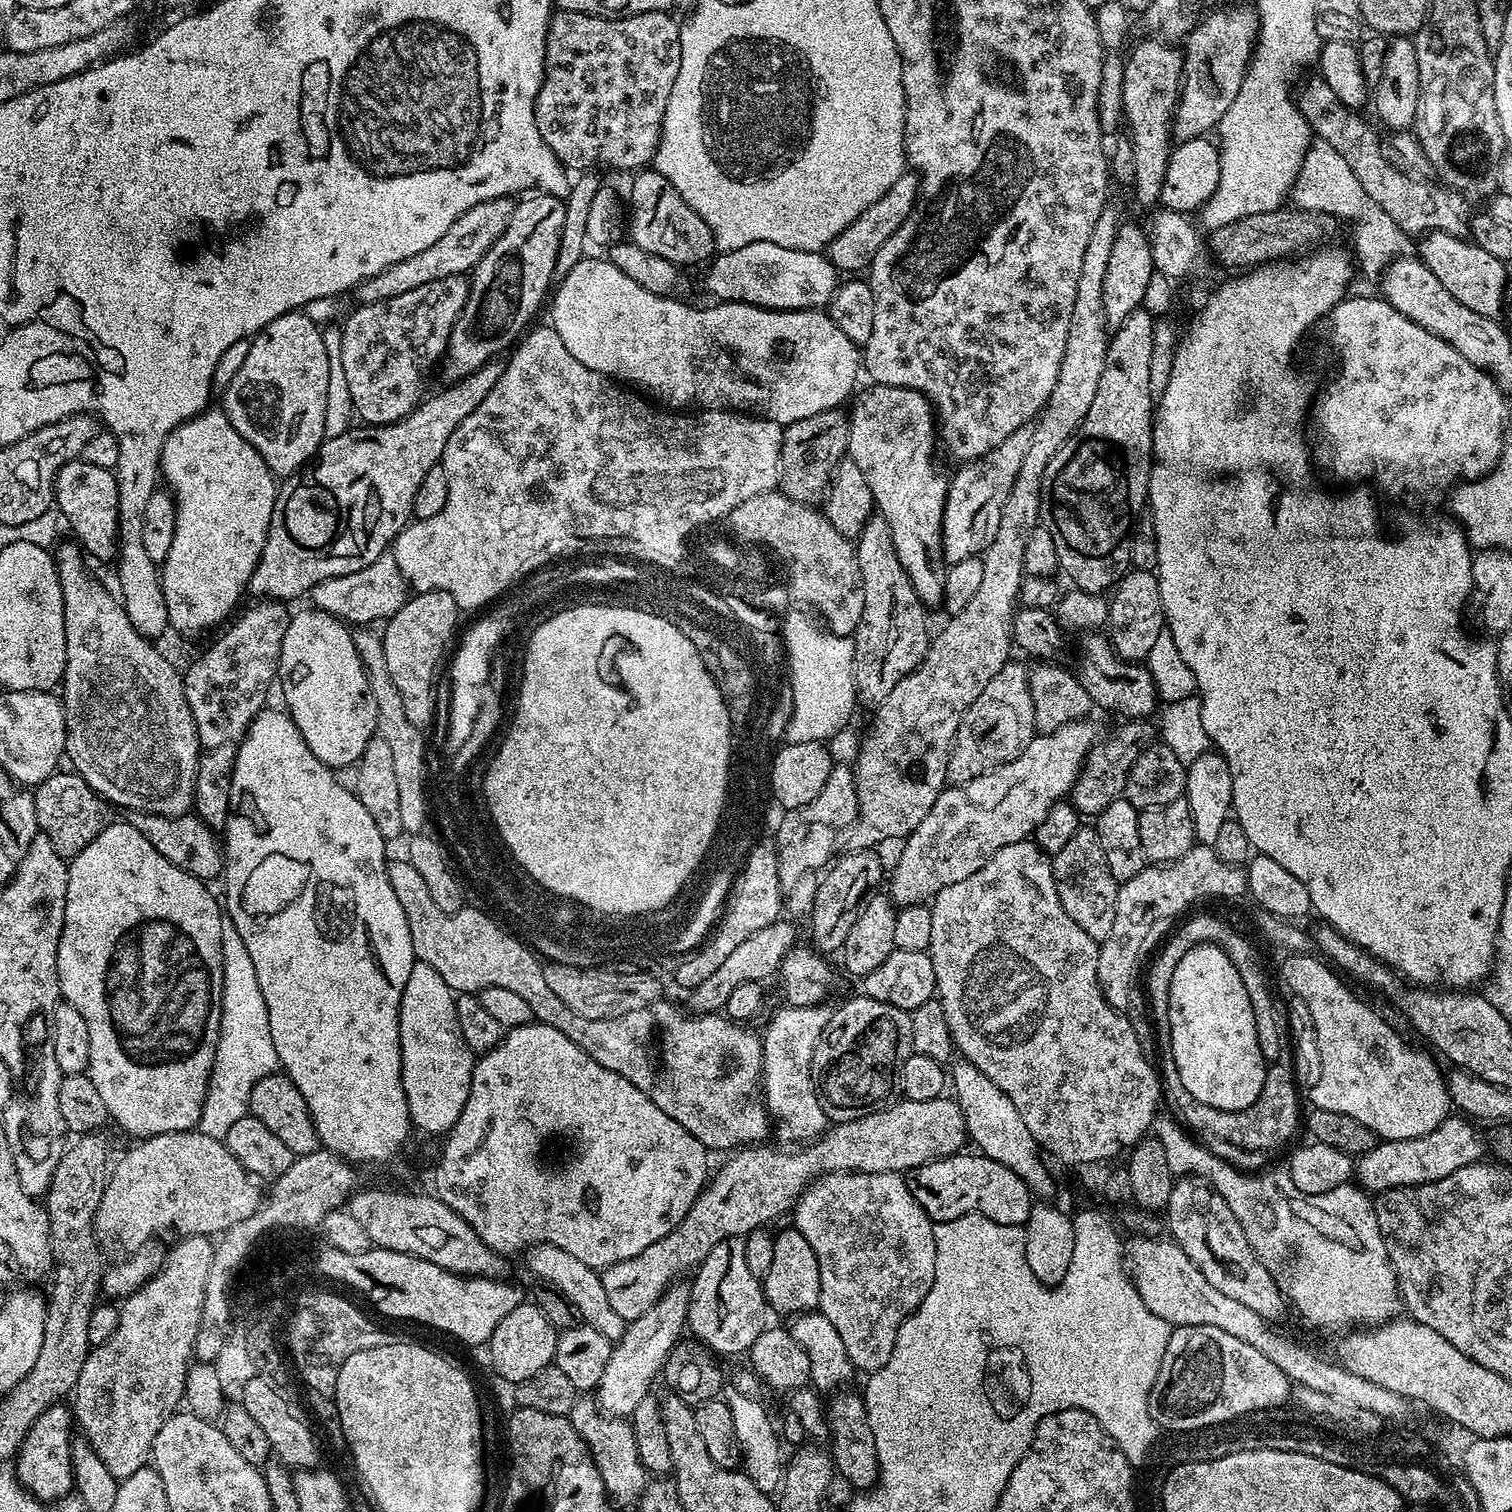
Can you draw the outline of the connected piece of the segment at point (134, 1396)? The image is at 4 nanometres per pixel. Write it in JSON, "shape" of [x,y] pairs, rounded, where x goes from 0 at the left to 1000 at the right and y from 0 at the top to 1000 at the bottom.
{"shape":[[[122,817],[117,819],[116,821],[117,823],[114,824],[111,831],[110,829],[110,833],[106,835],[105,840],[91,854],[86,856],[79,863],[78,880],[75,880],[75,883],[70,888],[63,890],[59,894],[57,901],[54,903],[54,909],[52,909],[52,914],[49,919],[49,923],[46,926],[46,931],[49,935],[50,941],[52,942],[52,946],[53,944],[56,946],[54,947],[55,952],[58,952],[60,956],[62,956],[65,964],[67,964],[67,967],[70,967],[70,972],[73,972],[73,975],[75,975],[75,978],[78,979],[86,978],[86,975],[89,975],[89,972],[96,970],[97,964],[101,960],[102,951],[104,948],[104,946],[107,946],[107,940],[110,940],[110,938],[112,938],[114,935],[120,931],[122,926],[122,915],[124,911],[126,900],[128,897],[130,883],[132,879],[132,870],[135,868],[135,854],[136,853],[136,845],[139,843],[139,837],[142,832],[142,823],[137,817]]]}

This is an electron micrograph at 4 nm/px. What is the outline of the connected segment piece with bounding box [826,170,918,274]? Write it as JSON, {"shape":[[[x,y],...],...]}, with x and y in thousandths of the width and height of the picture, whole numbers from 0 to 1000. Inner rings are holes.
{"shape":[[[599,112],[594,118],[594,120],[591,120],[589,123],[589,126],[586,126],[586,128],[583,128],[583,131],[581,131],[581,134],[578,134],[575,136],[573,136],[573,139],[570,139],[570,142],[567,142],[567,144],[565,144],[565,147],[562,147],[562,149],[560,149],[560,152],[557,152],[557,155],[554,155],[548,162],[546,169],[548,172],[558,181],[569,181],[569,180],[576,175],[578,168],[583,163],[583,160],[586,160],[586,157],[589,157],[589,155],[591,155],[591,152],[594,152],[594,149],[597,149],[597,147],[603,140],[603,136],[605,135],[607,129],[607,116],[605,113]]]}

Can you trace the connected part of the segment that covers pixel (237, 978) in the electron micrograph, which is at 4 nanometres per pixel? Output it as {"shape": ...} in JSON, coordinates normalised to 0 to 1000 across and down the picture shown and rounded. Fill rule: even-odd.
{"shape":[[[150,604],[147,605],[147,647],[146,686],[131,747],[139,753],[148,755],[149,750],[152,750],[152,745],[155,745],[157,739],[165,737],[164,729],[168,718],[185,706],[184,694],[181,694],[181,687],[179,687],[176,660],[173,660],[173,654],[171,653],[168,636],[163,628],[163,623],[160,623],[160,618],[157,618]]]}

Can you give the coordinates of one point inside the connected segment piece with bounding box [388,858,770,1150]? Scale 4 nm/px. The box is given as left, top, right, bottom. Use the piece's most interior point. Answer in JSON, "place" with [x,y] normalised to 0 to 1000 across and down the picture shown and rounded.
{"place":[464,707]}

